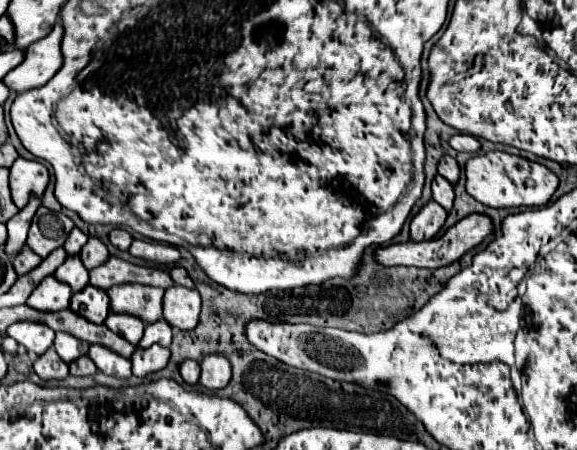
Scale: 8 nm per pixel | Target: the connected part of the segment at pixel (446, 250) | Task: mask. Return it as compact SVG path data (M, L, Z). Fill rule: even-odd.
M470 213L468 217L464 217L464 221L458 221L456 225L452 225L442 237L438 239L430 239L430 241L408 241L408 243L394 243L388 247L378 247L374 251L374 259L382 265L414 265L414 267L428 267L428 269L438 269L444 267L452 261L458 261L466 251L474 249L476 245L480 245L488 235L494 233L494 223L488 215L482 213Z

